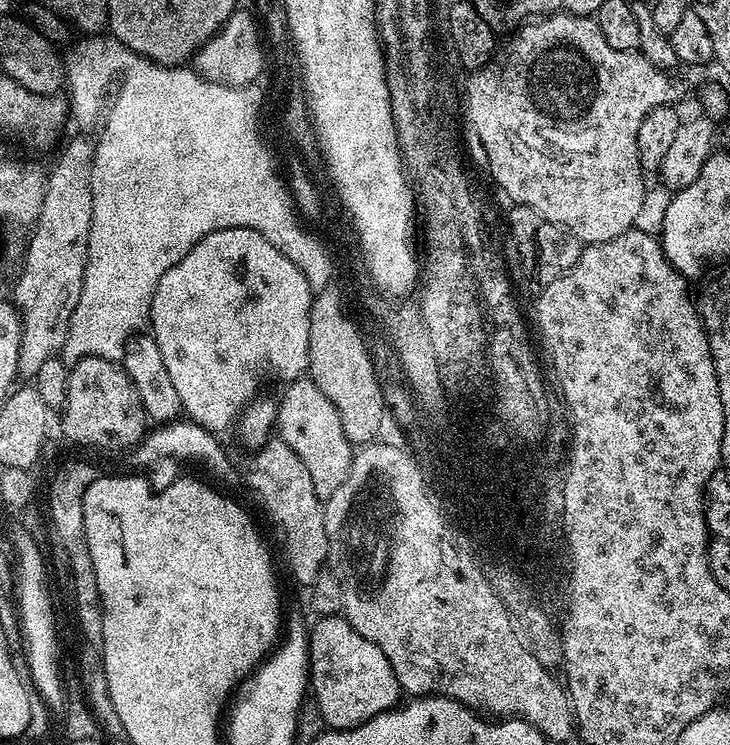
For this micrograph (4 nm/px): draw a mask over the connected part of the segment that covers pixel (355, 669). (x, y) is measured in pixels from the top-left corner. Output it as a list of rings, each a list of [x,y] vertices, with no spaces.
[[[343,615],[322,616],[311,625],[308,634],[308,671],[310,673],[310,692],[317,706],[322,710],[322,718],[329,729],[357,728],[359,724],[365,724],[370,718],[374,718],[383,712],[389,712],[397,707],[399,696],[402,696],[400,683],[396,680],[394,670],[374,646],[362,634],[358,634],[344,619]]]

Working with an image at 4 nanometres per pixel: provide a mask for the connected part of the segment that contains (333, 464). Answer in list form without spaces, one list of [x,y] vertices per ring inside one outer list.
[[[311,378],[293,380],[285,388],[288,389],[278,396],[275,431],[279,439],[284,440],[286,446],[290,446],[294,454],[298,454],[298,458],[302,458],[302,466],[306,466],[310,482],[314,482],[314,494],[327,498],[330,494],[334,494],[334,490],[338,490],[338,486],[342,486],[342,482],[346,482],[346,474],[350,474],[352,465],[354,445],[348,441],[342,430],[342,422],[338,418],[338,410],[334,410],[334,402],[330,402],[330,398],[326,398],[326,394],[318,390],[318,386]]]

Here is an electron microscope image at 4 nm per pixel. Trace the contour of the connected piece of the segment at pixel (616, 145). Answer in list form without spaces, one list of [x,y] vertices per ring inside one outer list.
[[[558,12],[533,20],[536,20],[533,24],[525,23],[515,29],[510,36],[512,41],[505,48],[503,45],[499,55],[493,58],[486,67],[475,69],[470,78],[472,93],[469,96],[469,103],[472,106],[472,117],[488,146],[489,156],[492,157],[496,187],[516,204],[530,206],[538,210],[542,218],[550,218],[550,222],[569,228],[585,245],[610,242],[610,238],[618,238],[618,234],[629,231],[635,225],[646,191],[646,183],[644,184],[646,173],[640,167],[638,158],[638,128],[642,126],[642,118],[646,118],[650,110],[663,104],[675,105],[677,103],[675,100],[680,96],[680,88],[672,81],[673,77],[669,73],[664,72],[658,66],[650,66],[650,62],[646,62],[646,58],[641,56],[639,51],[614,50],[606,42],[596,18],[571,16],[569,12]]]

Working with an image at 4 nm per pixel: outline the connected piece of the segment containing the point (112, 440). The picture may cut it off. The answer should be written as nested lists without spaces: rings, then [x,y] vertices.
[[[83,356],[68,370],[68,385],[62,415],[69,435],[88,448],[133,449],[144,439],[150,419],[131,378],[117,361],[101,356]]]

